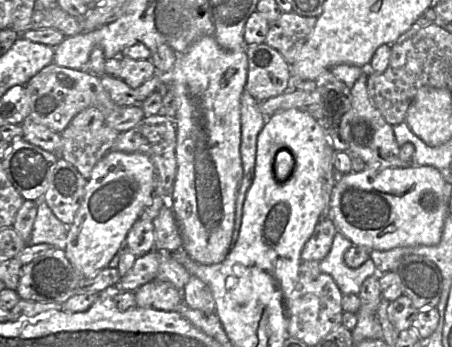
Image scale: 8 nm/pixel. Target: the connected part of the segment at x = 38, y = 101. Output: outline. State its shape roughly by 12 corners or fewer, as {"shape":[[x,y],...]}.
{"shape":[[52,63],[26,84],[29,119],[61,133],[95,107],[118,132],[145,114],[100,77]]}

